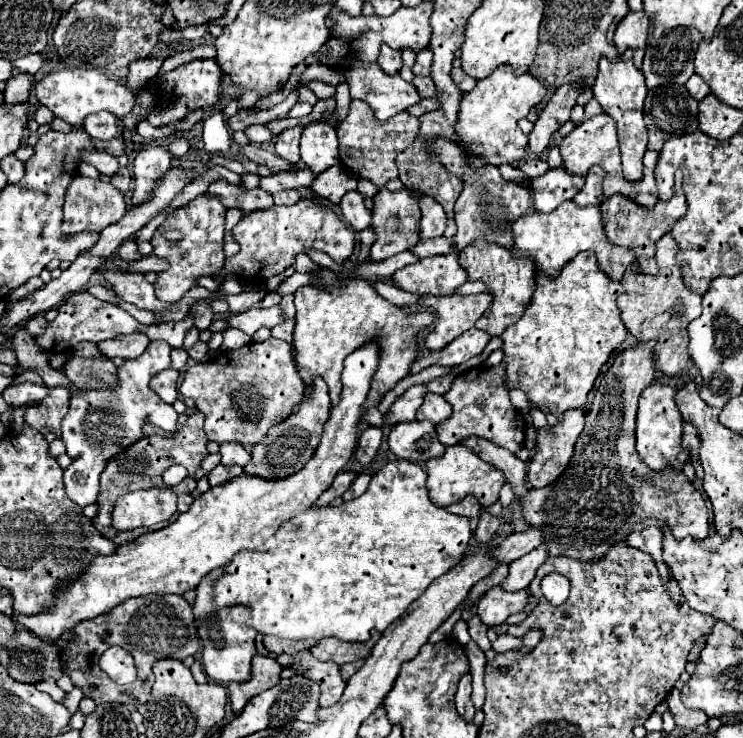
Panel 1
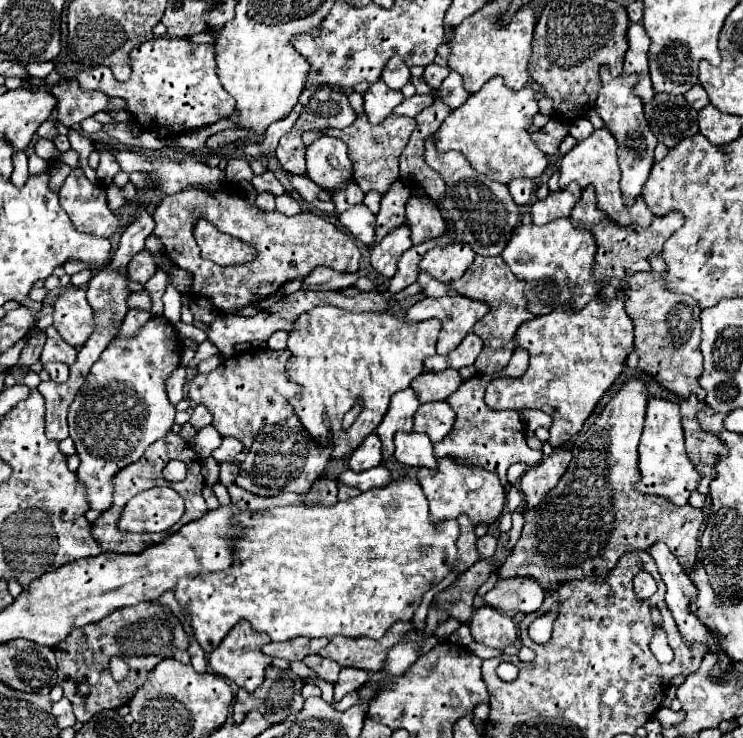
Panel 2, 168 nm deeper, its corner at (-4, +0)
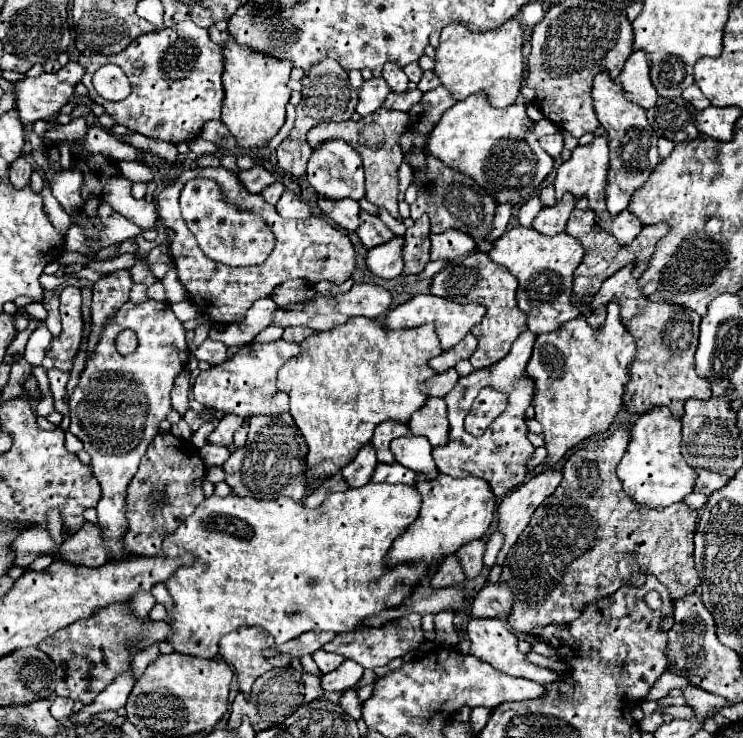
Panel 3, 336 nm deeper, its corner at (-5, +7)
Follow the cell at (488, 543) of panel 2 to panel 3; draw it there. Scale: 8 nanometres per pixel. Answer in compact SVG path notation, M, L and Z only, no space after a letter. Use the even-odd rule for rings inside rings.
M473 540L465 546L461 546L457 550L457 556L459 556L459 562L465 570L465 578L475 578L483 572L483 554L485 554L485 546L487 542L485 540Z

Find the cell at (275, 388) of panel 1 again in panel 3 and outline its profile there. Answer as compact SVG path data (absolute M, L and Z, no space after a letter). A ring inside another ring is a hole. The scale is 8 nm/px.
M285 340L257 344L251 342L243 346L233 358L213 366L207 372L199 372L193 384L193 396L203 406L211 406L221 414L237 414L241 418L251 418L259 414L275 416L289 412L289 396L277 390L277 372L285 360L299 354L297 344L289 344Z

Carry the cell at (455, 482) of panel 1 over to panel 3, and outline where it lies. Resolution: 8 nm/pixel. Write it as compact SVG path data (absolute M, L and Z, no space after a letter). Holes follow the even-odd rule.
M439 472L435 480L427 480L423 474L417 474L415 486L423 496L421 512L417 522L413 522L413 526L409 526L407 532L393 542L387 556L389 566L395 566L397 562L415 562L421 558L425 558L431 566L433 560L443 560L447 554L457 552L463 544L481 538L489 530L497 510L497 498L489 482L483 478L449 478Z

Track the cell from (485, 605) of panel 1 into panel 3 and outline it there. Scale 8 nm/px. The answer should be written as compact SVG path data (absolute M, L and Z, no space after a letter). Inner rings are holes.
M471 618L469 620L469 626L467 626L467 634L469 634L469 640L471 640L471 654L481 658L483 662L491 664L493 668L509 674L509 676L521 676L521 678L529 678L533 682L539 682L539 684L547 684L547 682L555 682L559 676L549 670L549 668L541 668L541 666L535 666L531 662L525 660L525 656L519 652L517 648L517 642L519 638L507 628L505 620L501 618Z

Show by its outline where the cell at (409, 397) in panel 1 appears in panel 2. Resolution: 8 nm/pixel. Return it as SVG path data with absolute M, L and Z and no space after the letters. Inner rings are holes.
M404 389L392 397L390 409L382 421L382 425L376 429L376 435L382 441L382 457L390 459L394 455L394 435L398 431L410 433L412 431L412 417L416 409L420 407L420 401L412 389Z

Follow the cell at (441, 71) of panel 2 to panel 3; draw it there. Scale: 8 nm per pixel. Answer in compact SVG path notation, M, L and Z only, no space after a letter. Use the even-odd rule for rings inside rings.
M427 70L425 74L423 74L423 78L421 78L421 82L417 84L417 88L421 88L423 92L427 92L427 90L433 90L433 88L437 88L441 84L441 80L437 78L437 74L433 72L433 70Z

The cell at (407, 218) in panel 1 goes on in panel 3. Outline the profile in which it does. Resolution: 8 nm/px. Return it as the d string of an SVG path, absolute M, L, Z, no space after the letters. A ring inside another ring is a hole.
M393 236L389 242L375 246L367 254L367 266L375 276L395 278L403 272L403 236Z

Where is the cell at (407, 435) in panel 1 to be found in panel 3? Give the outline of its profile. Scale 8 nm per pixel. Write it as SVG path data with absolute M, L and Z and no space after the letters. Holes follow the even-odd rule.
M401 436L391 442L393 456L399 464L405 468L411 468L415 472L423 472L427 478L435 478L439 474L433 456L431 456L431 444L423 436Z

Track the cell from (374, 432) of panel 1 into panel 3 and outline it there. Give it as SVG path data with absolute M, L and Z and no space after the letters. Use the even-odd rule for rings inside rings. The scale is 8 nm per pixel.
M365 444L357 456L353 458L353 462L349 462L341 474L343 478L349 482L351 488L359 488L359 486L365 486L371 476L373 476L373 470L377 466L377 456L375 456L375 450L373 450L373 444Z

